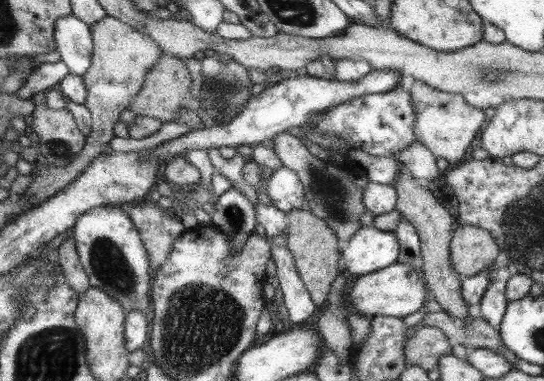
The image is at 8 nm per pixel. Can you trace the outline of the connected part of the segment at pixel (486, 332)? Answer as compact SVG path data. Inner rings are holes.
M445 311L426 312L418 326L439 329L451 341L451 345L461 345L472 349L489 349L501 355L507 362L515 362L516 356L503 345L497 331L493 330L479 316L469 316L465 322L451 320Z

